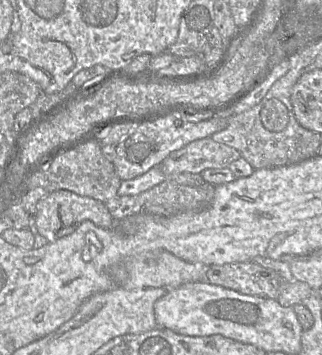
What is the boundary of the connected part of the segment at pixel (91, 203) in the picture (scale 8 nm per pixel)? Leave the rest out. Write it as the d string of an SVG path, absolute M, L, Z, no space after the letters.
M58 190L50 193L38 202L36 212L33 216L33 226L49 242L54 242L74 232L86 220L102 228L113 228L115 225L115 220L105 203L94 198L80 196L71 191Z

